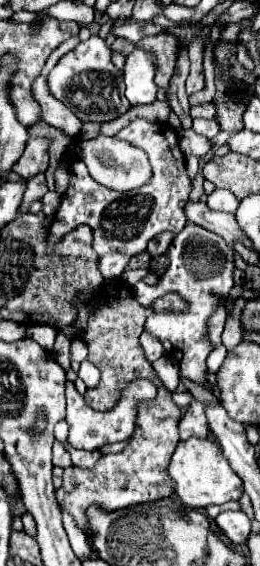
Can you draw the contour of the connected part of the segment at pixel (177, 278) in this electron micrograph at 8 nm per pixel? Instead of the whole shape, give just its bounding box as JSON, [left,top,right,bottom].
[134,223,234,385]

